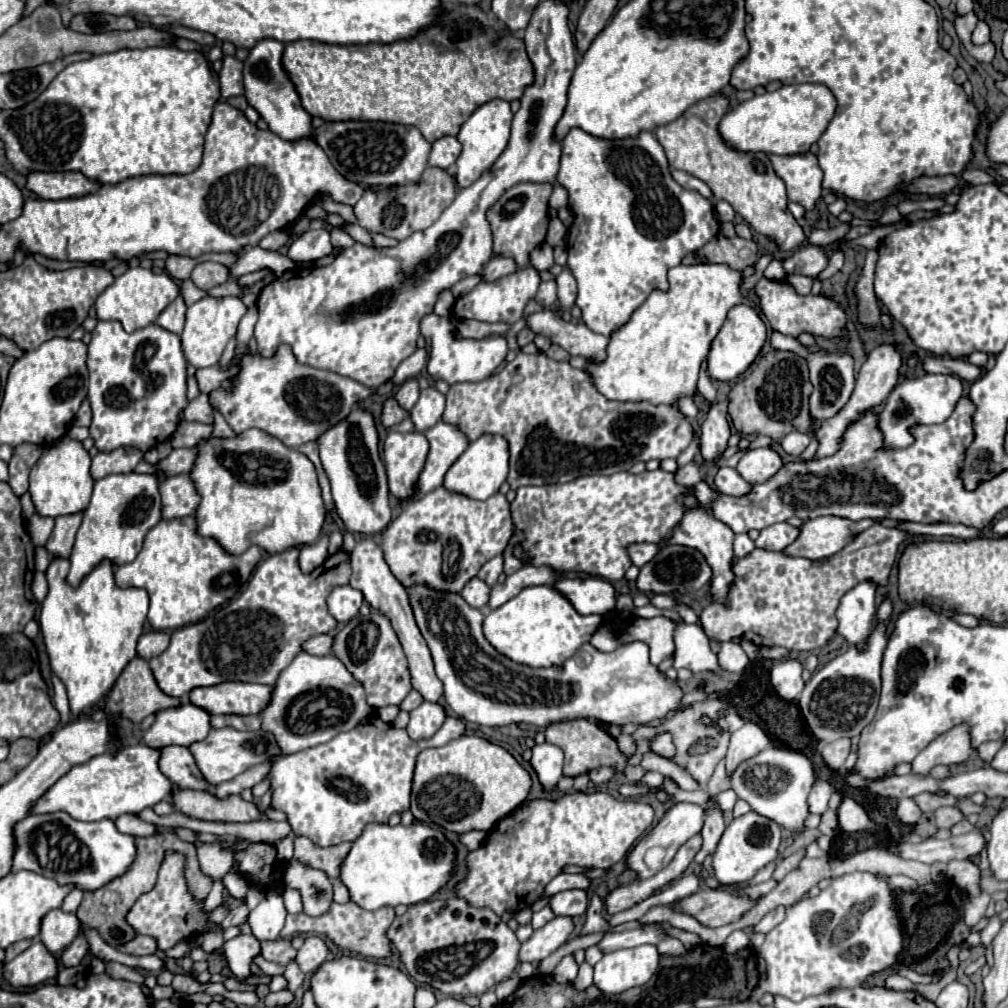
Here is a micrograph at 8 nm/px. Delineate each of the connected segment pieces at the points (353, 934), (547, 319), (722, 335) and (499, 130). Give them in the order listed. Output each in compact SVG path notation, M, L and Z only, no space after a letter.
M354 901L340 905L340 903L332 903L330 905L330 913L324 913L322 917L310 917L304 911L296 913L296 915L286 915L286 923L282 927L280 937L292 937L298 933L314 933L314 935L326 935L334 945L360 953L364 957L372 957L372 959L380 959L380 957L388 957L390 955L390 941L386 939L386 929L390 927L394 919L394 909L392 907L380 907L378 911L366 911L360 905L356 905Z
M546 309L526 315L526 327L536 335L548 337L554 345L560 345L570 355L582 355L594 361L602 361L606 357L608 339L604 335L590 331L584 323L568 323L554 311Z
M750 305L732 307L728 311L728 317L726 317L720 333L712 341L712 347L710 347L710 353L708 353L710 377L718 379L718 381L732 381L738 375L742 375L752 365L752 361L758 357L766 337L768 337L768 329L766 329L764 321L760 319L760 315Z
M502 99L488 101L470 115L470 119L462 125L462 129L458 133L458 141L462 143L462 153L456 161L456 173L454 173L458 189L470 187L474 181L478 181L482 177L484 171L488 171L494 165L494 161L502 155L502 151L508 145L510 125L512 125L510 103L502 101Z

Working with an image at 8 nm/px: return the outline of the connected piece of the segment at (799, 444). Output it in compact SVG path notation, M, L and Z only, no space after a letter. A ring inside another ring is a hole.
M794 431L794 433L788 433L784 439L782 439L782 449L788 453L788 455L792 455L792 457L798 457L806 447L808 447L808 443L810 443L810 435L804 435L804 433L798 433L798 431Z

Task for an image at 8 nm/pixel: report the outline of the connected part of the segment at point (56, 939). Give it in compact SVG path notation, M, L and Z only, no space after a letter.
M52 909L50 913L46 913L46 917L42 917L42 929L38 937L46 945L46 949L50 949L50 953L56 955L62 953L62 949L66 949L66 945L74 941L74 937L78 935L78 927L80 921L74 913Z

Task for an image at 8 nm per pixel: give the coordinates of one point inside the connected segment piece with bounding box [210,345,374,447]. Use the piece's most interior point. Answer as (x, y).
(295, 403)

